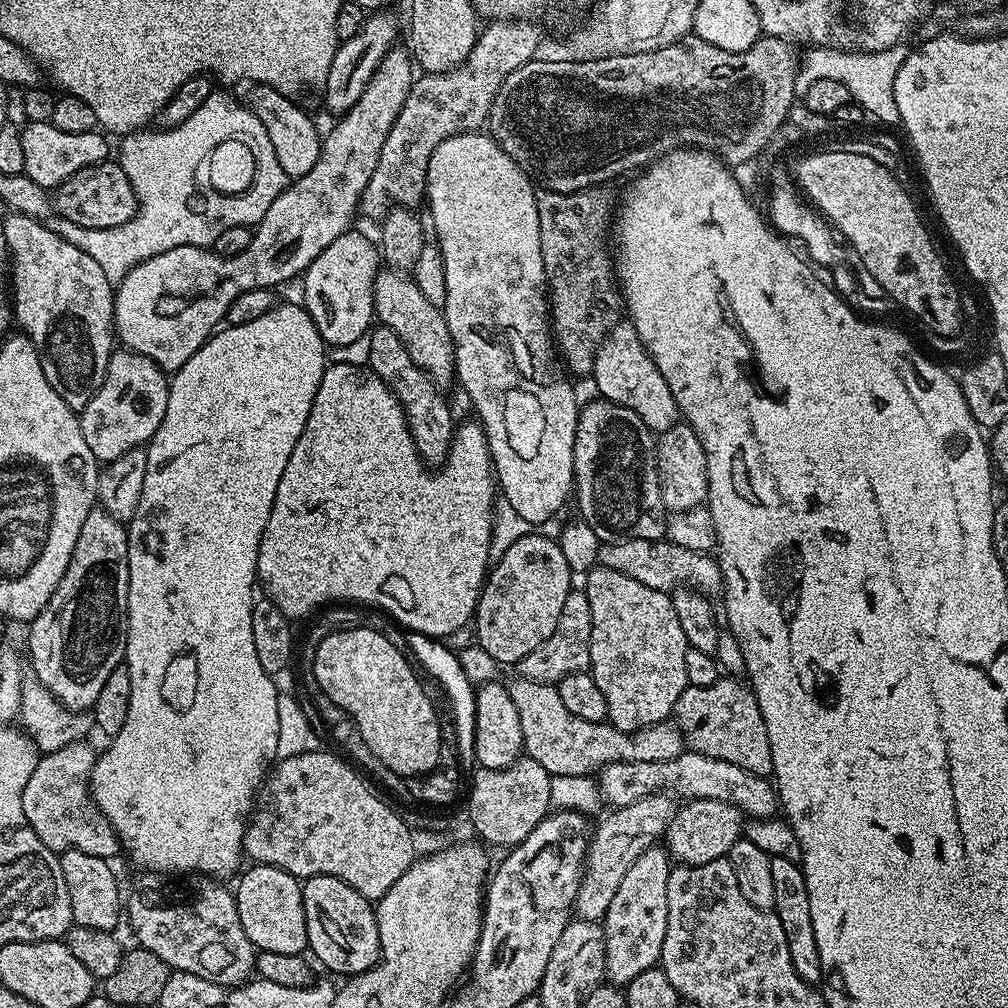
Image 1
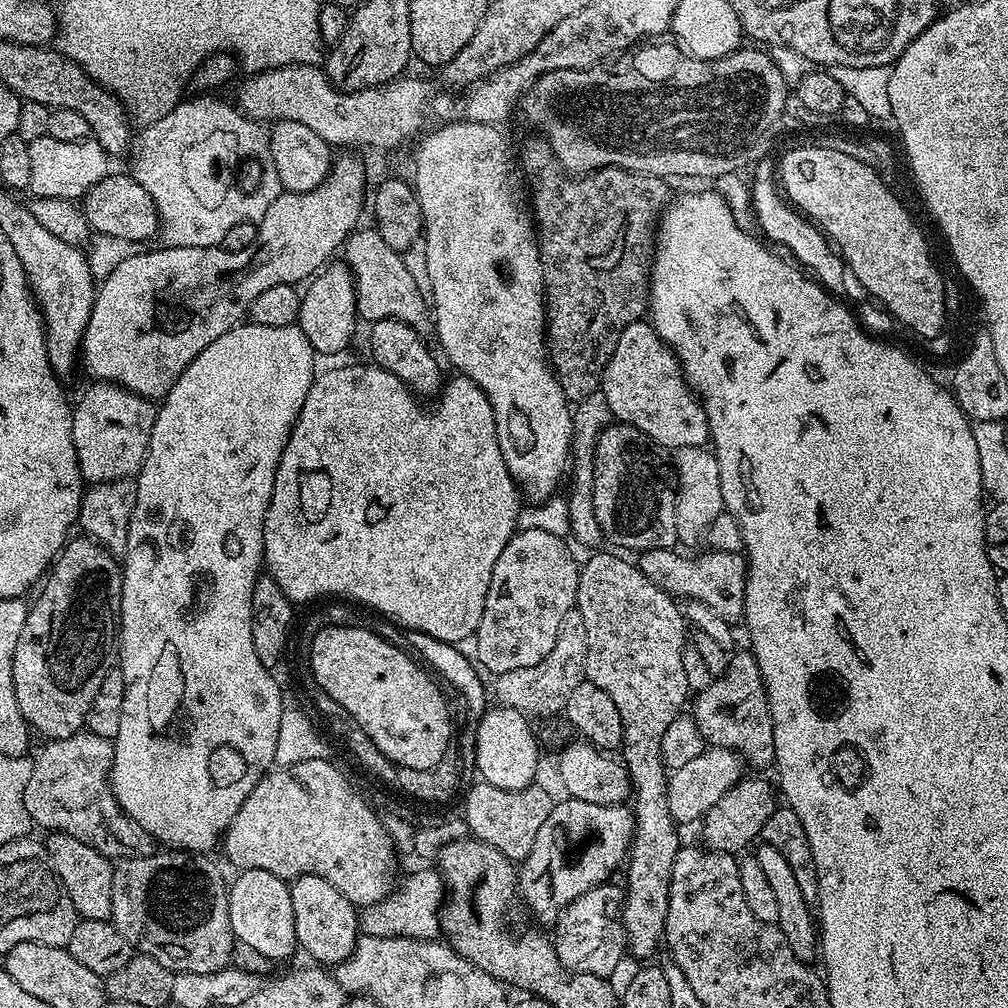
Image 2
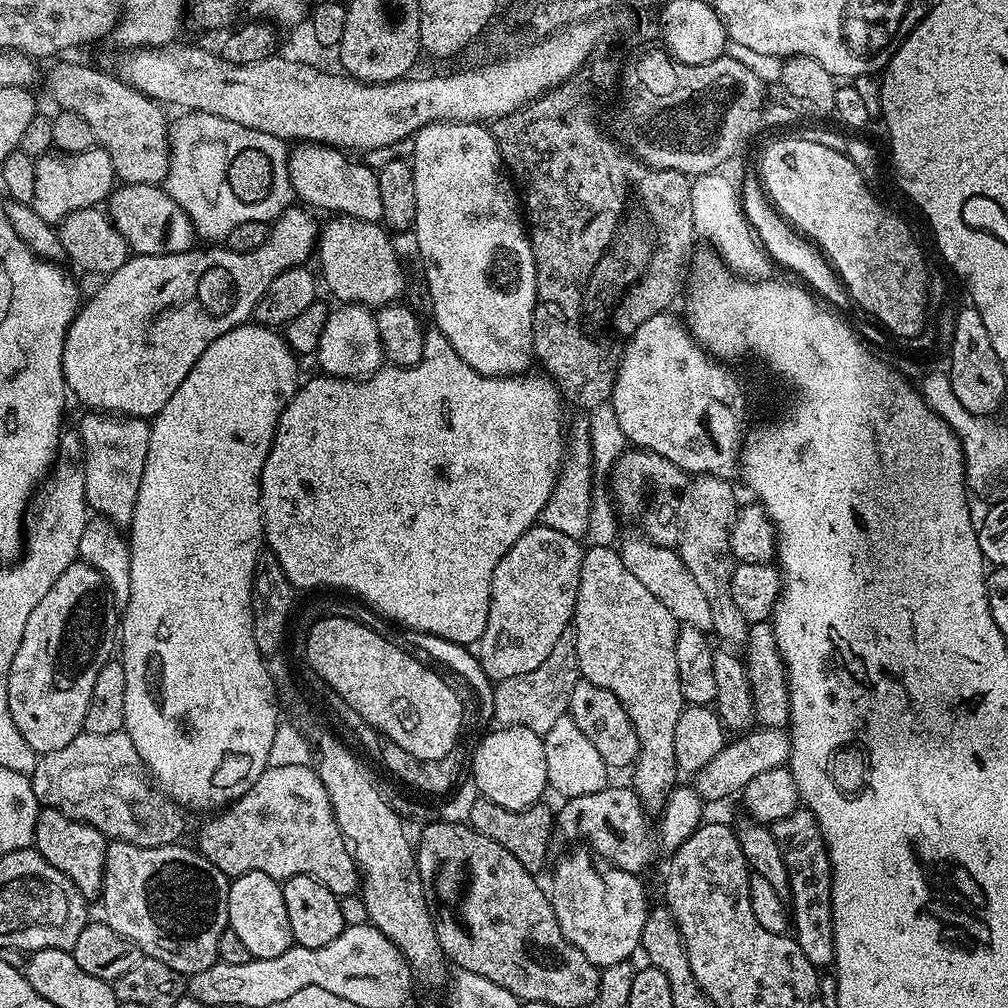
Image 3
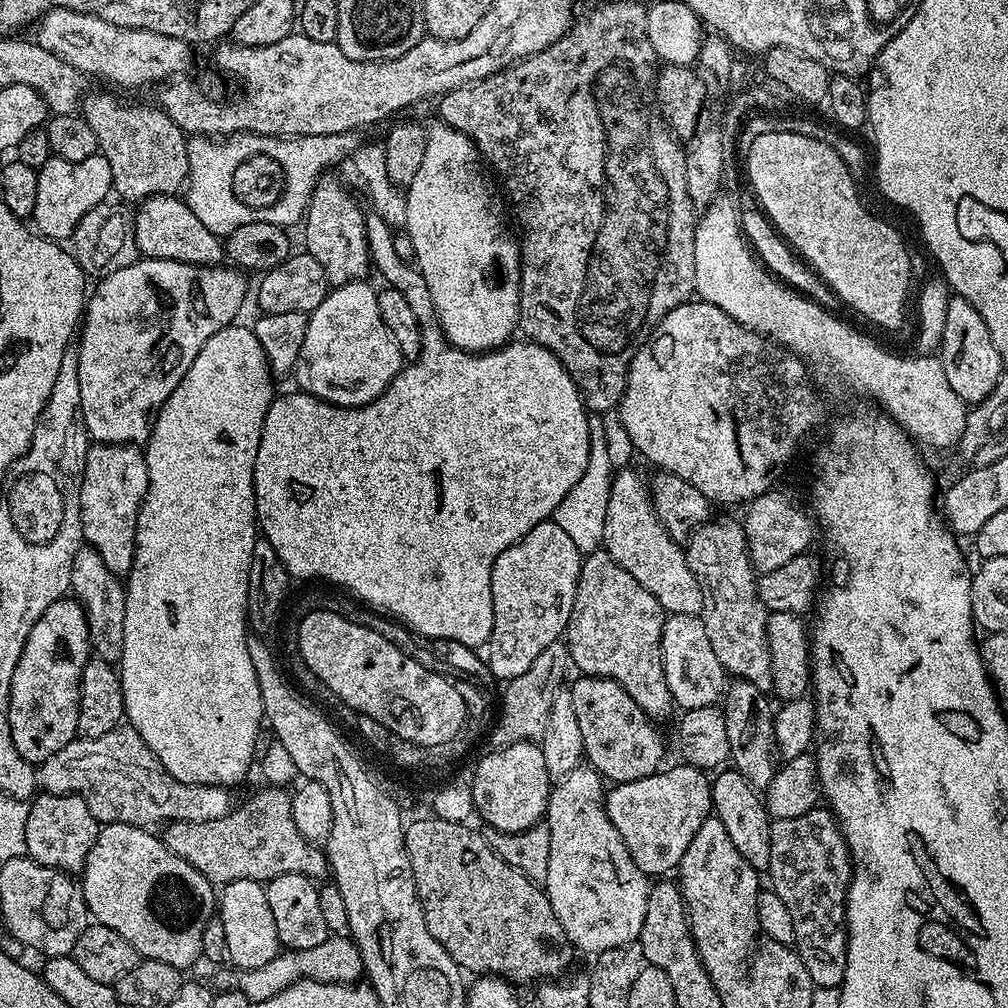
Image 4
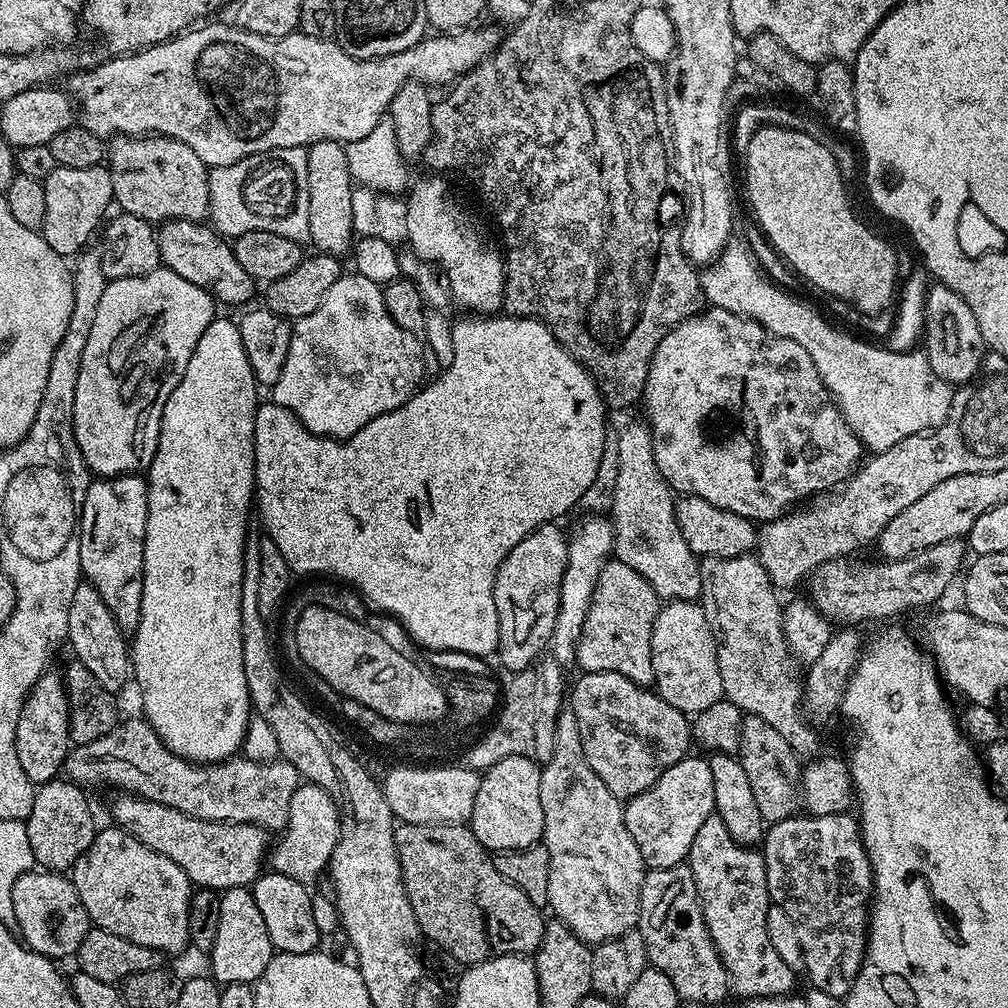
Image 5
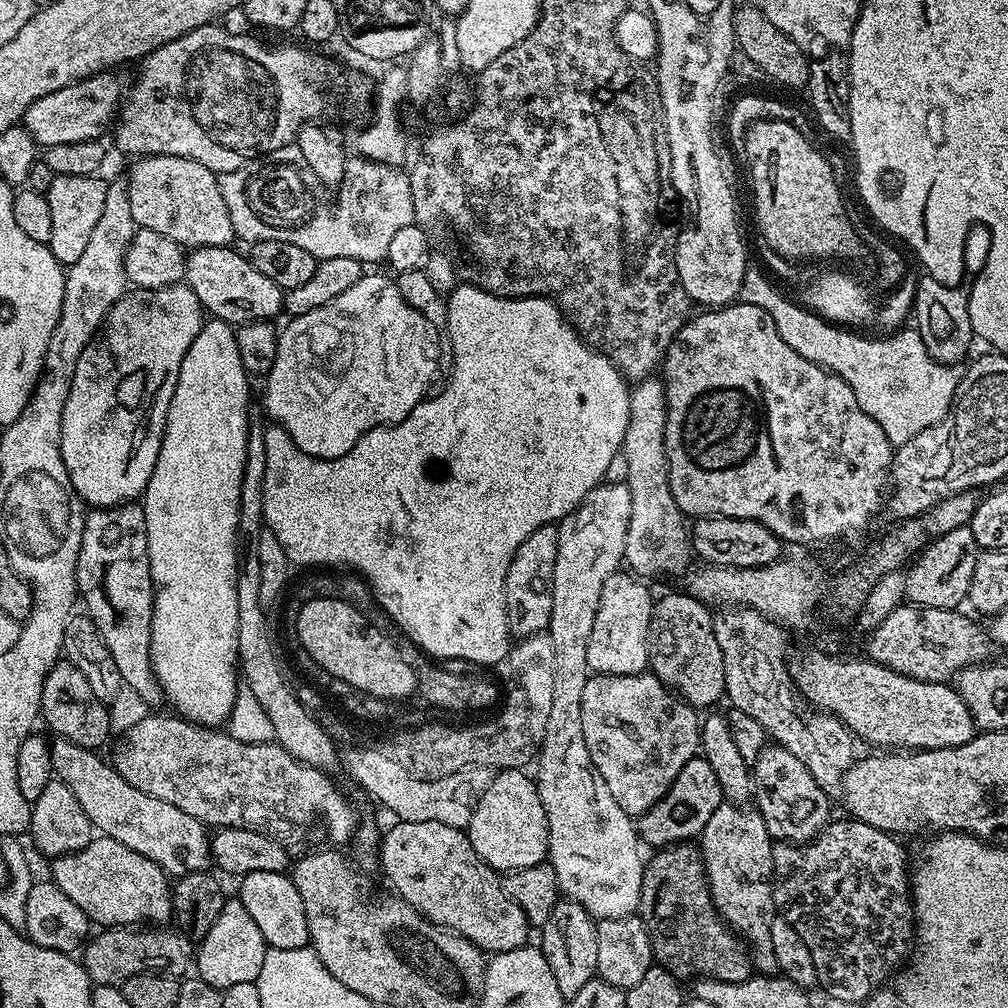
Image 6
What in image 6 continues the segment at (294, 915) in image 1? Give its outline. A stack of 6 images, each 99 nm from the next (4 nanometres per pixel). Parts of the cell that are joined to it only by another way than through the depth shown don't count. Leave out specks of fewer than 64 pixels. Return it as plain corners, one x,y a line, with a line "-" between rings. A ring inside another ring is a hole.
239,898
225,899
222,906
222,914
218,914
218,922
210,926
210,934
206,934
204,940
199,941
194,952
194,972
201,980
205,980
210,986
221,990
230,986
238,986
238,982
250,982
254,984
258,974
262,970
262,958
268,952
268,943
262,938
262,930
254,923
254,918
250,918
250,913
246,911
246,906
242,906

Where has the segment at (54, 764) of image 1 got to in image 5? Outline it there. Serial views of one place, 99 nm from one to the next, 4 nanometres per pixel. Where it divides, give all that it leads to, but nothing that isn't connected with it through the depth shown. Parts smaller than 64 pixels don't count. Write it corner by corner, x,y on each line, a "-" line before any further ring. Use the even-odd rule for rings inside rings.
143,718
121,719
110,734
89,744
75,745
64,759
63,771
67,779
81,786
109,784
199,820
259,824
265,830
287,827
290,800
302,783
295,766
283,758
269,764
233,758
220,764
195,765
170,751

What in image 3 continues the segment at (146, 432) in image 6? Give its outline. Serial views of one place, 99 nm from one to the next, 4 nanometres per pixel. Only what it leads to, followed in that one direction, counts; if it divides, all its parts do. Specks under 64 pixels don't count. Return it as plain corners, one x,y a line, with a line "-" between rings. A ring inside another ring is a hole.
304,206
288,207
285,212
271,221
266,242
262,242
262,246
258,246
253,252
235,252
227,246
200,246
204,248
193,246
186,252
162,254
161,256
129,255
128,261
122,266
118,266
118,270
109,272
99,281
100,289
89,300
87,297
81,303
79,312
68,327
68,333
62,346
62,370
64,371
67,391
71,395
73,392
88,407
88,410
99,410
101,413
117,416
139,416
141,418
151,418
158,415
162,406
166,406
166,402
170,402
170,394
174,394
174,390
178,390
178,386
182,386
182,378
186,378
186,374
190,374
190,370
194,366
194,362
198,362
202,350
206,350
206,346
210,346
210,342
214,342
214,338
222,338
222,334
234,330
240,324
249,323
250,317
256,311
258,298
262,298
262,294
266,294
266,286
270,286
270,282
274,282
274,278
278,278
278,274
282,274
282,270
298,268
309,263
308,255
311,252
313,255
318,244
318,224
308,220
307,211
309,212
309,209

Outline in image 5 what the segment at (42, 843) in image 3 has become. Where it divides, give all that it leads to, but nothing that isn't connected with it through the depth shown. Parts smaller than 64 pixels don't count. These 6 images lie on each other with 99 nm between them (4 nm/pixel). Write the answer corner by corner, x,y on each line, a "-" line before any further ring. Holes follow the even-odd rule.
57,778
37,787
34,794
34,810
30,810
26,821
28,826
28,837
30,838
30,850
34,850
34,858
41,869
63,873
71,869
74,862
94,842
98,831
98,823
92,817
92,808
84,797
85,789
81,785
67,779

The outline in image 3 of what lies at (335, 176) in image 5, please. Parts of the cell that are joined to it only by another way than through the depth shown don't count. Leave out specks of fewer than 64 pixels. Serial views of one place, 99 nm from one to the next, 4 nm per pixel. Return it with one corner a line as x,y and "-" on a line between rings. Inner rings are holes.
336,214
329,220
332,221
318,232
318,272
323,287
325,284
337,296
337,301
363,304
373,310
397,303
403,297
400,295
404,292
405,265
395,254
392,236
380,224
362,218

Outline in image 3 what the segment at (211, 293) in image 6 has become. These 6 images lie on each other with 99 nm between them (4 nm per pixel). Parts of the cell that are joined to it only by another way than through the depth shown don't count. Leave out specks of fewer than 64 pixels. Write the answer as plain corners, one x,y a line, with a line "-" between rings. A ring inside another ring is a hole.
120,184
106,201
108,217
114,222
118,234
126,238
129,249
137,256
161,256
186,252
193,247
197,234
190,218
170,198
160,184

